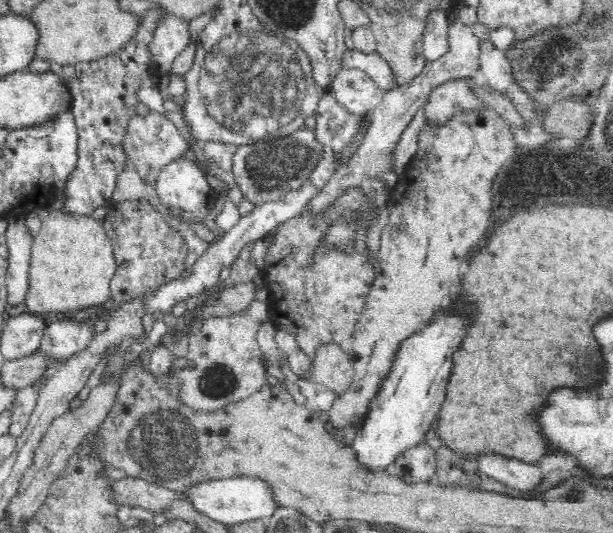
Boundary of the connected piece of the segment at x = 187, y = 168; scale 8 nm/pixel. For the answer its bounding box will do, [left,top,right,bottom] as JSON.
[154,157,217,224]

